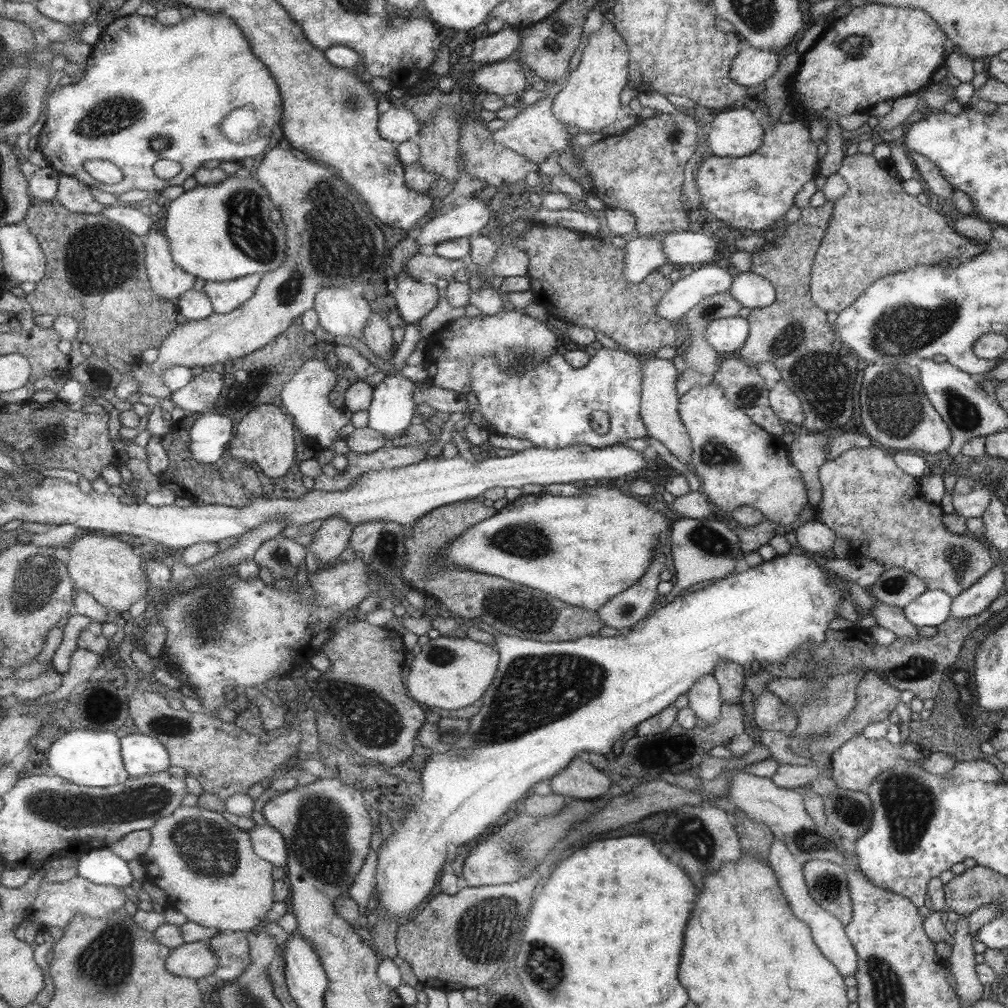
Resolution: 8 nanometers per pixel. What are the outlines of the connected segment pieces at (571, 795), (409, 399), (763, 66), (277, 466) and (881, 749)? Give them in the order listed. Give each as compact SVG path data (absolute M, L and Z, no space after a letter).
M579 754L573 757L560 772L553 774L547 780L554 793L563 794L566 799L595 799L604 797L608 788L613 790L613 778L609 774L603 774L593 764L589 764L589 758L581 758Z
M400 374L385 376L375 387L374 399L369 410L368 426L382 432L389 439L401 438L405 430L412 425L413 416L418 414L415 410L417 404L415 383Z
M746 46L737 54L729 75L734 83L741 86L755 86L766 82L777 70L778 55L775 52L767 52L767 49L758 49Z
M271 404L252 410L234 428L234 437L230 440L228 452L247 464L255 462L271 478L286 476L296 461L296 424L293 416L282 406Z
M859 734L844 742L839 748L830 753L832 780L843 790L867 792L868 786L877 775L902 763L899 758L900 745L892 745L883 739L869 739Z

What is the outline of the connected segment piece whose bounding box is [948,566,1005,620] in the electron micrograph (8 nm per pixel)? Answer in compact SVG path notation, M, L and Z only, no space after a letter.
M992 566L980 580L968 590L952 599L948 619L965 620L985 614L997 592L1003 588L1003 572L999 566Z

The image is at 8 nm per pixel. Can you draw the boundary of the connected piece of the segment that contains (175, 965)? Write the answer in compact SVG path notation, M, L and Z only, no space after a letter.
M199 941L173 949L166 965L171 974L194 980L214 975L220 965L220 958L209 943Z

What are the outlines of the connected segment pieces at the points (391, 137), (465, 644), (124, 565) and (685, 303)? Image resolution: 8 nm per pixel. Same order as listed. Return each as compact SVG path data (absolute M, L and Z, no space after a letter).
M402 101L393 102L391 108L381 115L381 137L396 145L419 138L421 128L417 115Z
M461 634L429 640L417 650L406 685L409 694L420 704L459 710L481 700L483 692L495 680L499 668L496 648L479 643Z
M93 532L74 538L64 547L63 559L76 588L89 593L109 611L129 611L149 592L150 582L144 569L144 559L123 537Z
M717 263L702 264L702 267L682 276L661 298L656 315L661 319L679 321L701 299L726 292L732 277Z

